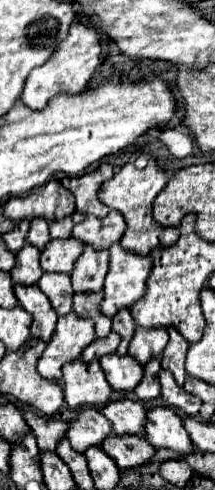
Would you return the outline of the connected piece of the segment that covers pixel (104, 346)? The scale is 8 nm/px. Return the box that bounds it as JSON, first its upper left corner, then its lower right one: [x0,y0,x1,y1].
[92,331,120,357]

